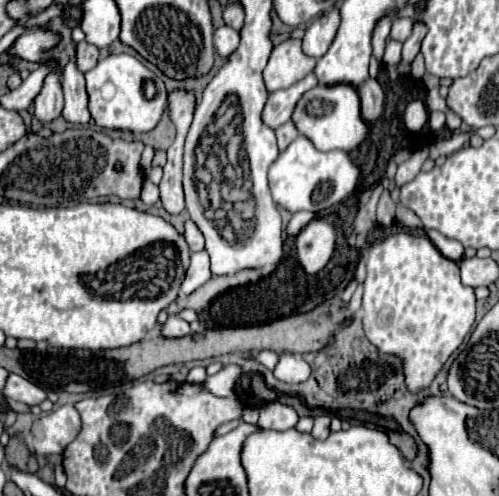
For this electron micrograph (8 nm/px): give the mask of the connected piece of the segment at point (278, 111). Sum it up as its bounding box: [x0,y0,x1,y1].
[263,73,319,129]

